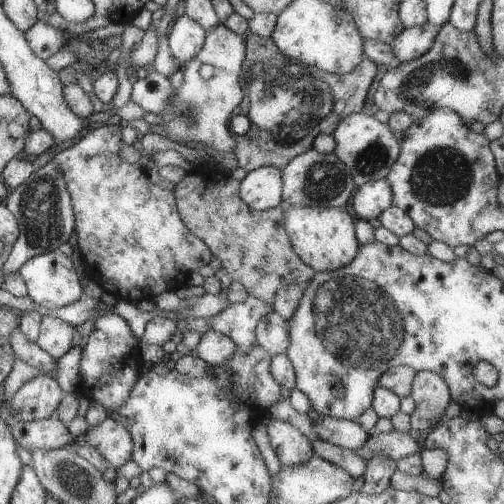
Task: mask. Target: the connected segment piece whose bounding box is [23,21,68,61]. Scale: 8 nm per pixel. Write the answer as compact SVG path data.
M39 21L23 34L26 36L32 52L44 61L59 52L68 42L66 36L62 34L62 30Z

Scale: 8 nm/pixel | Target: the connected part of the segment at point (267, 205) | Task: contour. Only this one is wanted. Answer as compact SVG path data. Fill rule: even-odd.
M262 166L240 180L239 196L251 210L269 210L283 202L282 186L282 172L272 166Z

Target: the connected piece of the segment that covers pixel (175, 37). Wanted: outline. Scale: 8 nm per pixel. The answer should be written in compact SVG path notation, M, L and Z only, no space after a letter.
M187 15L180 16L174 22L168 40L172 56L179 67L184 68L192 58L198 56L202 46L205 46L206 34L204 28Z

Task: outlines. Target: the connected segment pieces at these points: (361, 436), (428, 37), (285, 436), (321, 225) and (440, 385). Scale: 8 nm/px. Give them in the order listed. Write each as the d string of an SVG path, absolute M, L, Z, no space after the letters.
M322 417L320 422L313 422L314 432L319 439L349 450L360 450L360 446L369 438L364 428L357 421Z
M426 22L424 26L414 26L405 30L392 42L392 56L396 64L408 64L416 58L421 58L432 49L436 36L439 36L439 28Z
M270 420L267 428L270 444L281 465L304 464L308 458L315 456L310 440L287 421Z
M286 204L284 228L299 258L316 272L334 271L348 266L360 250L354 220L344 208L313 208Z
M416 371L410 396L420 410L422 418L431 419L432 425L439 423L449 409L452 398L446 382L436 372Z

